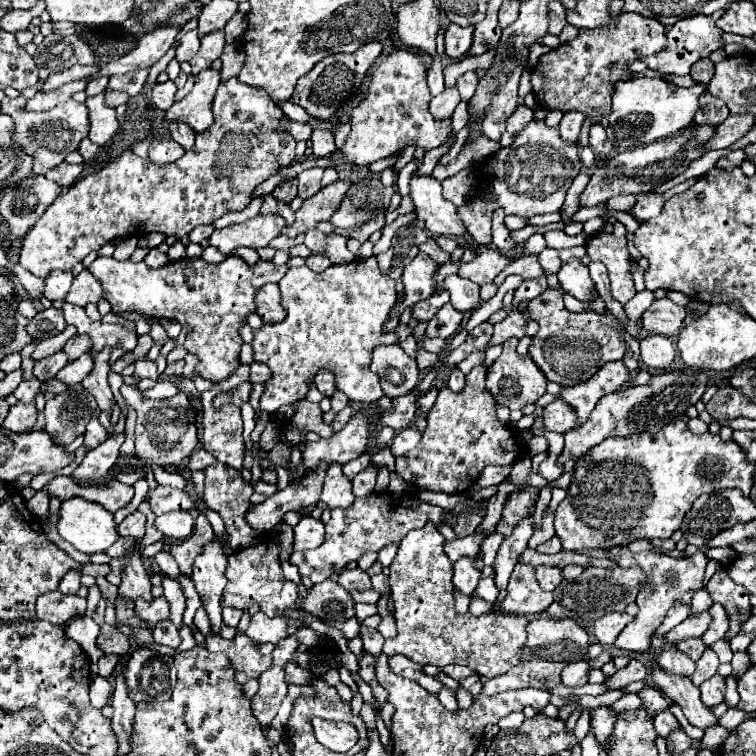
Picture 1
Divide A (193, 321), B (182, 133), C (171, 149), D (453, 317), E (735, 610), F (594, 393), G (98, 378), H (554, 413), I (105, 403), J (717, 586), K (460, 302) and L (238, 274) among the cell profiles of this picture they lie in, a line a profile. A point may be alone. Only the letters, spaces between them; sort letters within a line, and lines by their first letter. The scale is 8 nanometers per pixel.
A L
B
C
D
E J
F
G I
H
K

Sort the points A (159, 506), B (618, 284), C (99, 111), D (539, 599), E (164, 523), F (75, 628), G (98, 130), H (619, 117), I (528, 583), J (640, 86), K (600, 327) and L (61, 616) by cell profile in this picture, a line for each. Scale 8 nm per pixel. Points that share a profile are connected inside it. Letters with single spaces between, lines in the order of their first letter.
A
B
C G
D I
E
F
H J
K
L

